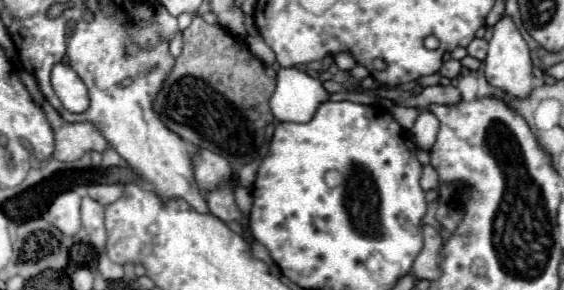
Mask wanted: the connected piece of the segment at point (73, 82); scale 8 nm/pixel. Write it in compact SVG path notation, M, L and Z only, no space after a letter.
M55 64L51 70L51 84L63 106L71 112L83 112L89 106L87 88L81 78L65 64Z

